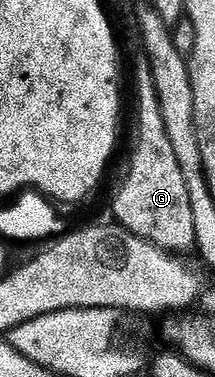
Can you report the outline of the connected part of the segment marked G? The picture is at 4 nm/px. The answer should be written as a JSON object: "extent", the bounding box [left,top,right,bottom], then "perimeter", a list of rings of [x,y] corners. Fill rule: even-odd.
{"extent":[112,62,196,254],"perimeter":[[[140,62],[136,68],[136,145],[132,148],[132,161],[128,164],[128,177],[124,180],[124,185],[116,192],[116,201],[112,204],[112,212],[115,223],[124,228],[127,232],[133,232],[138,238],[148,240],[152,244],[157,244],[164,252],[173,254],[188,254],[188,252],[196,248],[196,238],[194,234],[194,213],[190,210],[190,194],[186,194],[186,181],[182,178],[182,166],[178,166],[178,157],[174,155],[174,150],[170,146],[170,137],[166,134],[166,122],[162,122],[162,106],[158,106],[158,94],[154,86],[154,78],[152,71],[147,62]]]}

